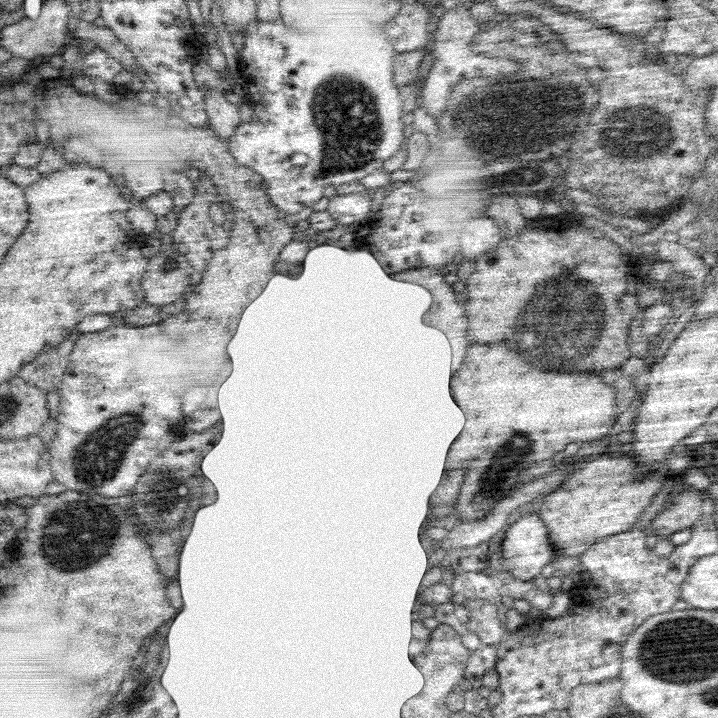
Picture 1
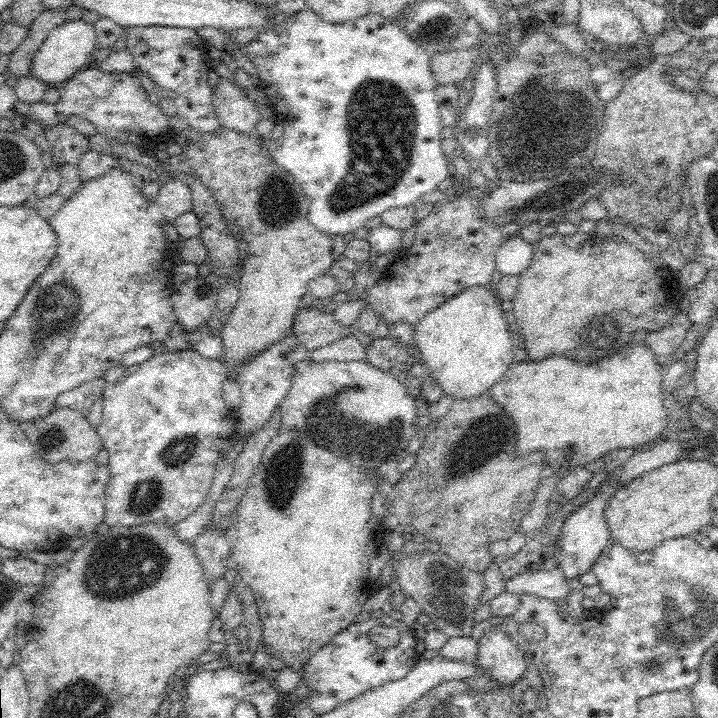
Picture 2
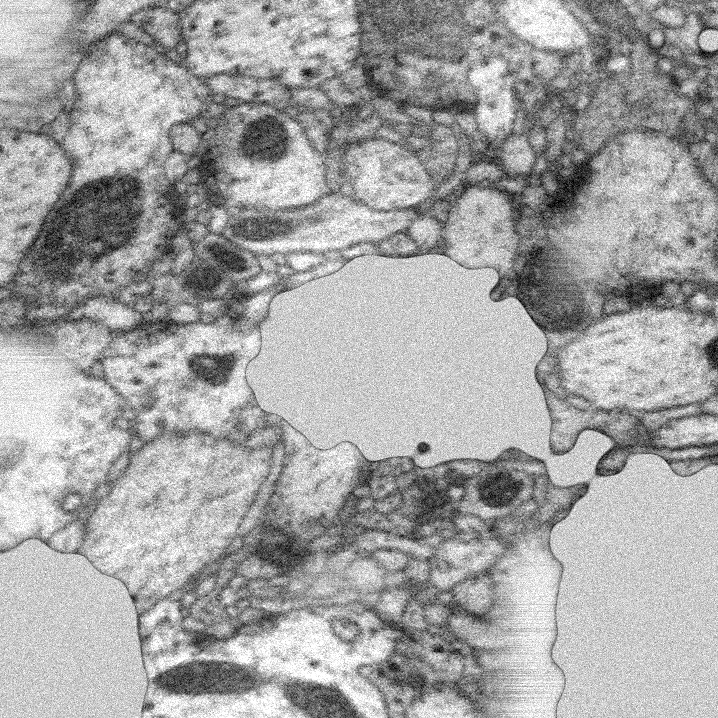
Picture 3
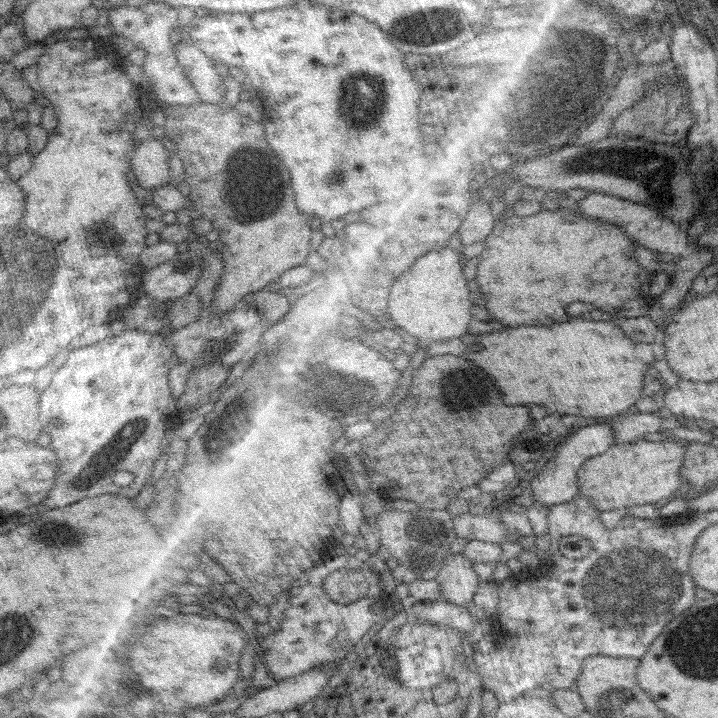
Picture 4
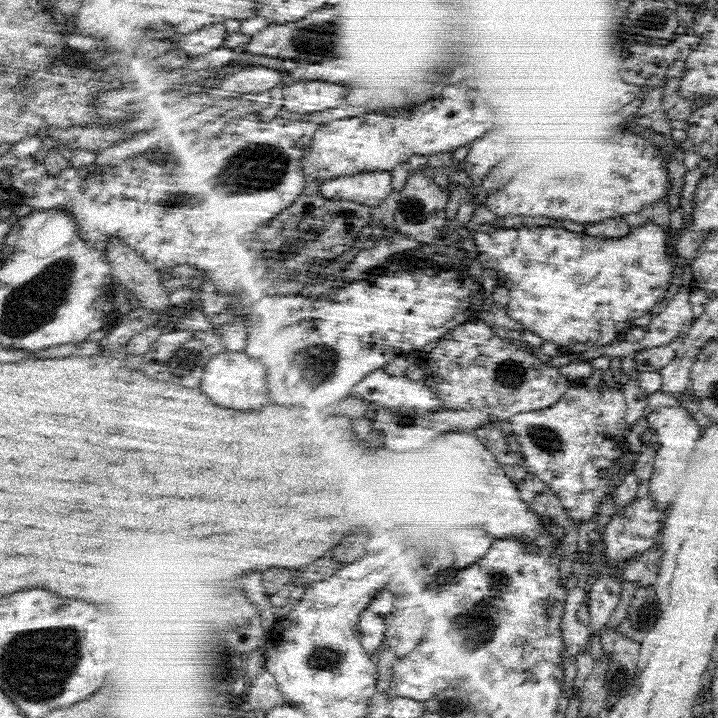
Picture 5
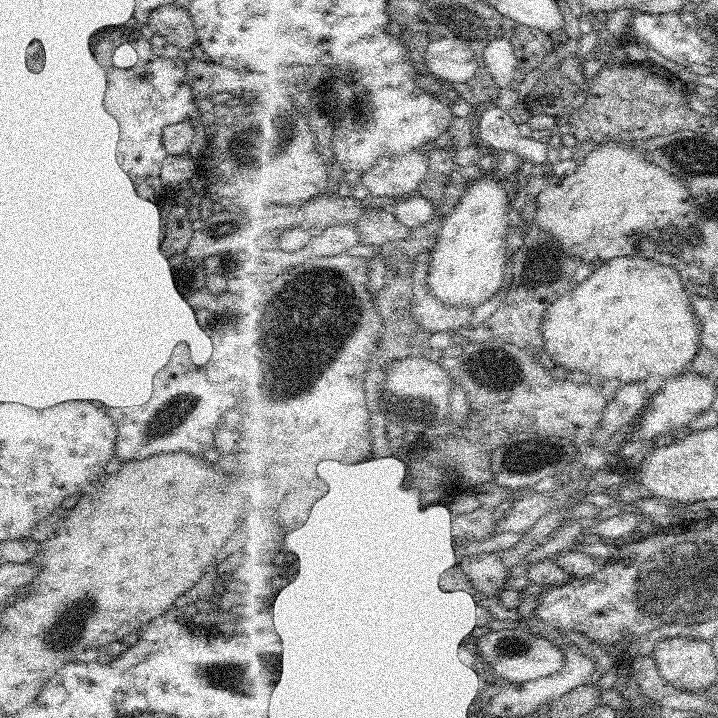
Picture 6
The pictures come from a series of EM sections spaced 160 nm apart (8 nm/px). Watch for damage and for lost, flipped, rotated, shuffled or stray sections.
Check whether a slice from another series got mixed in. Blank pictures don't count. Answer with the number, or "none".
5

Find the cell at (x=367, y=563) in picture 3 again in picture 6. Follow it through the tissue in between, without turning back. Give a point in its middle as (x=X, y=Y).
(x=301, y=390)

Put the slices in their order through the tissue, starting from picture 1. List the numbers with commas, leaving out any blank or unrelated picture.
1, 2, 4, 6, 3

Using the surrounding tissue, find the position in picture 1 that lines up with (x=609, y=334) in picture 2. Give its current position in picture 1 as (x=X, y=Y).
(x=574, y=314)

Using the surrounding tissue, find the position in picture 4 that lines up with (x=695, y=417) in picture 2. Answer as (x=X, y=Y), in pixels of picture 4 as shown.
(x=659, y=403)

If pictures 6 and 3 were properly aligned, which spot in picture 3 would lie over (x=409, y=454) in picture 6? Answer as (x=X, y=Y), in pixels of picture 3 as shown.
(x=404, y=476)

